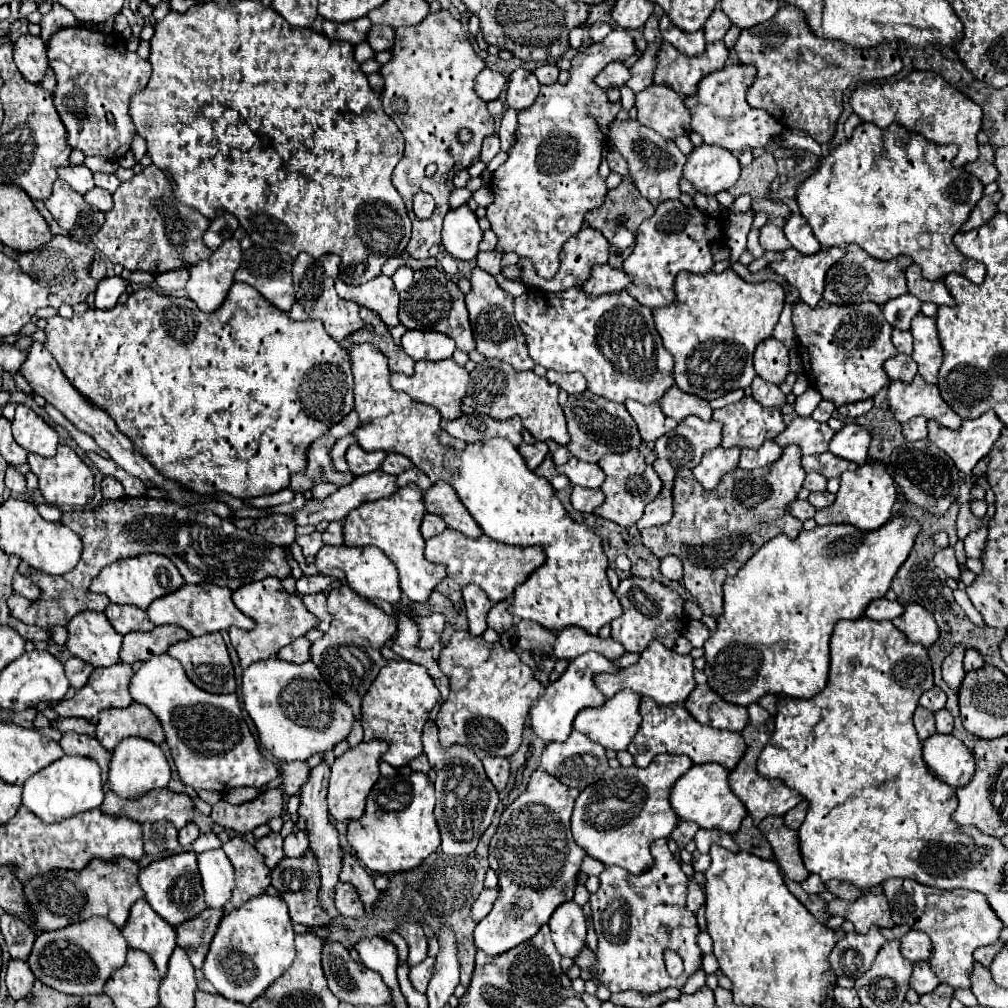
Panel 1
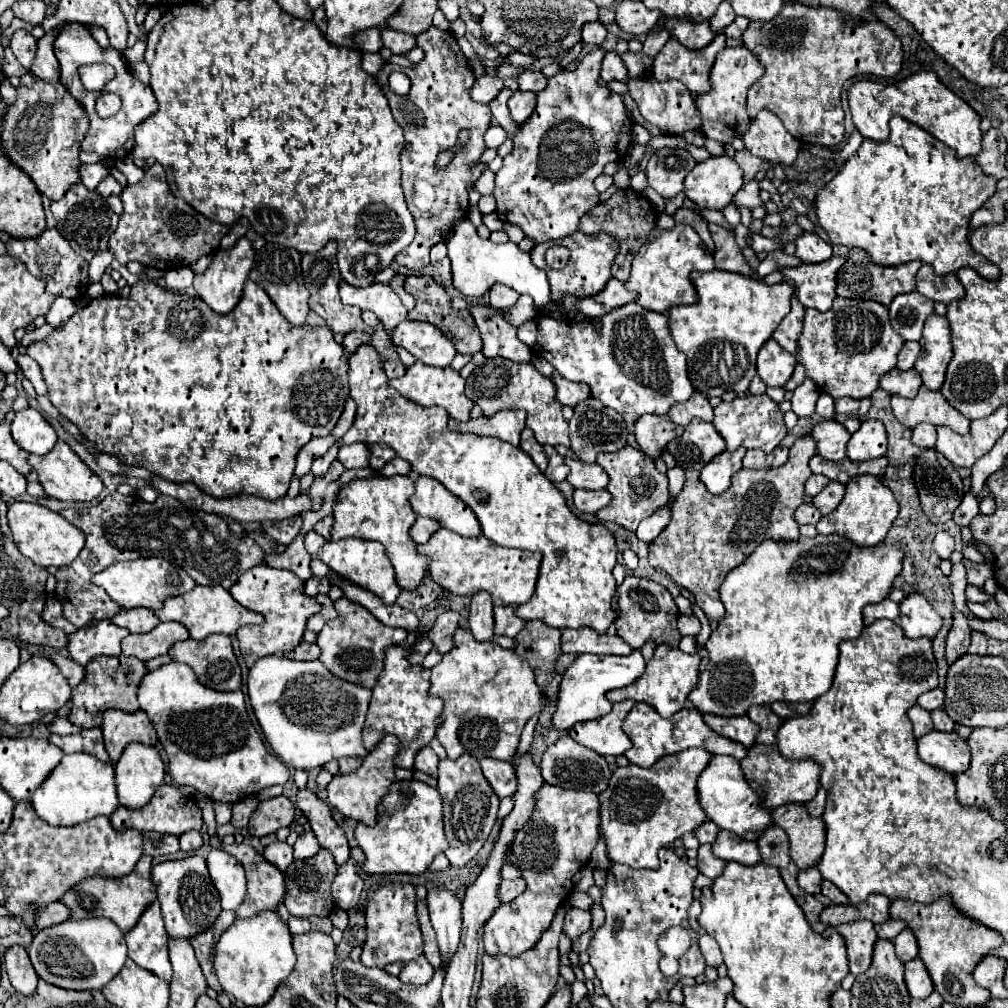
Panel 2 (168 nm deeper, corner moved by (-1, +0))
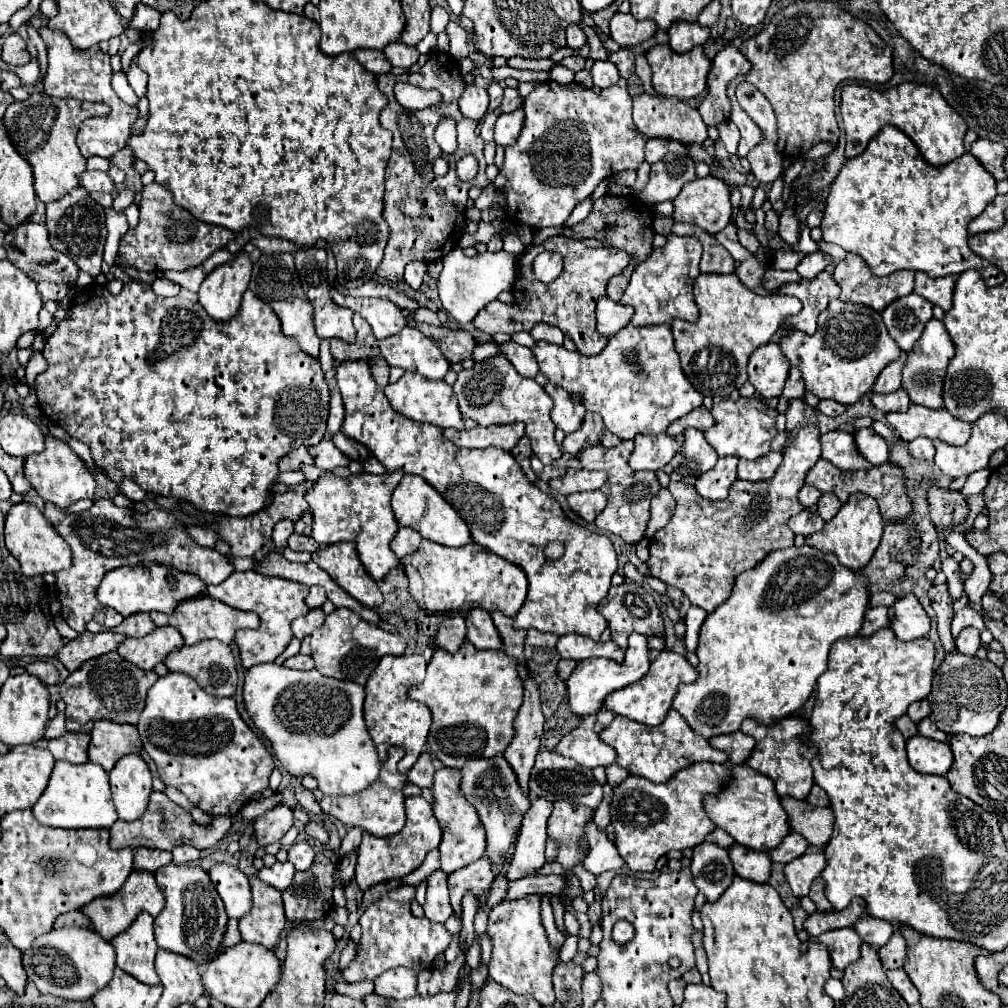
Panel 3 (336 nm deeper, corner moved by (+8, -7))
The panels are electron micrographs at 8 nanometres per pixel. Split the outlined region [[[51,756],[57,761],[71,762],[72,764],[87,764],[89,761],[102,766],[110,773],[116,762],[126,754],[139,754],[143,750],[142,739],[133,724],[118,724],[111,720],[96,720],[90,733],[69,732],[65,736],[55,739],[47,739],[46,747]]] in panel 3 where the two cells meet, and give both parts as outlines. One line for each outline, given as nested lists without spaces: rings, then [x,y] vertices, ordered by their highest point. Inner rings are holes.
[[[97,719],[89,734],[89,761],[102,766],[108,773],[120,757],[132,753],[139,754],[143,750],[142,739],[133,724],[118,724],[111,720]]]
[[[66,731],[66,735],[61,736],[61,738],[47,739],[45,749],[50,751],[51,756],[54,756],[57,761],[87,764],[90,742],[89,733]]]

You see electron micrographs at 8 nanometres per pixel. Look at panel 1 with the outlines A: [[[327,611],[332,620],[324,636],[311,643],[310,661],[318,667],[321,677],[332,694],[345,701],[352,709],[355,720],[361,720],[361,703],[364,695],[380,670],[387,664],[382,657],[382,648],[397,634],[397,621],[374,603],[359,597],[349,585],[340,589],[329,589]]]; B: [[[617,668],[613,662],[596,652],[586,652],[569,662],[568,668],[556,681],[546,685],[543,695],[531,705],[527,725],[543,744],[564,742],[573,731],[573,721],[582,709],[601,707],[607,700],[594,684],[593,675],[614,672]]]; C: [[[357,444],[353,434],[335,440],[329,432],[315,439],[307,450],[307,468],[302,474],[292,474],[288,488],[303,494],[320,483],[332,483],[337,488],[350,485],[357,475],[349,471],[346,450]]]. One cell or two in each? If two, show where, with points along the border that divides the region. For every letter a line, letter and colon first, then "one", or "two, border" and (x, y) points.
A: one
B: one
C: two, border (336, 440), (331, 447), (329, 455), (333, 465), (338, 470), (341, 472), (348, 471)

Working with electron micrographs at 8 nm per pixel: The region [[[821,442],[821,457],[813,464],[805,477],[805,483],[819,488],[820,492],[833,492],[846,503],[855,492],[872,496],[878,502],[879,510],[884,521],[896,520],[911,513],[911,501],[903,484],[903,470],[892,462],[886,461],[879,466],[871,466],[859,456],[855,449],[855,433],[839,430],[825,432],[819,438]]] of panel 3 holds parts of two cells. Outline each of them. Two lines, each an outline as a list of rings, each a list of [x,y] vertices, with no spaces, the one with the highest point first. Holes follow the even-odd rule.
[[[836,429],[821,434],[819,442],[821,442],[822,459],[829,460],[835,468],[858,470],[871,467],[859,456],[858,449],[855,449],[855,433],[849,434]]]
[[[820,457],[806,474],[805,483],[819,488],[820,492],[823,493],[833,492],[843,503],[846,503],[855,492],[872,496],[875,502],[878,502],[884,521],[900,519],[909,516],[911,513],[911,501],[903,484],[903,470],[889,461],[879,464],[879,466],[871,466],[868,469],[842,470],[835,468],[829,460]]]

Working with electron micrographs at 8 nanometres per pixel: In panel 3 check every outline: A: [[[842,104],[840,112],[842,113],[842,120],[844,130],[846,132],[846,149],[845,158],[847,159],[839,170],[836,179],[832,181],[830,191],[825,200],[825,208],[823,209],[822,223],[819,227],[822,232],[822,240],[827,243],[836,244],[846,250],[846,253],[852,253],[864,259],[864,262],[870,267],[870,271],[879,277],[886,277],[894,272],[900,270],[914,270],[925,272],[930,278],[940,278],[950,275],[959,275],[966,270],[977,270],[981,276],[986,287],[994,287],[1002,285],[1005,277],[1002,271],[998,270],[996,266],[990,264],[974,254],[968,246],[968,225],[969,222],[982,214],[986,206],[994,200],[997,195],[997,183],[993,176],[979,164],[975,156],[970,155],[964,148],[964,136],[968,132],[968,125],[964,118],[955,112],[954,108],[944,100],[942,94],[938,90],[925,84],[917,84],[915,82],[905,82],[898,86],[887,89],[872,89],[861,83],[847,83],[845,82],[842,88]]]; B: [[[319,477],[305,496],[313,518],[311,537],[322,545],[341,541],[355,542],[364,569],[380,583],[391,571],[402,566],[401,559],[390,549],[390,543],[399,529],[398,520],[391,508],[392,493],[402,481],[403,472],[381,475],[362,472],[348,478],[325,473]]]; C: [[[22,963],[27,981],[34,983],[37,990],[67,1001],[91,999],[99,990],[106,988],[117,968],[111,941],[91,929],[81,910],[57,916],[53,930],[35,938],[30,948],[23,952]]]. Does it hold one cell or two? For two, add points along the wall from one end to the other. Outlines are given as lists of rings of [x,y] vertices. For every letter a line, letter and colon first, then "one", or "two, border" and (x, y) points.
A: two, border (966, 153), (949, 163), (933, 165), (898, 127), (887, 124), (859, 154), (847, 159)
B: one
C: two, border (90, 927), (64, 926), (53, 929)

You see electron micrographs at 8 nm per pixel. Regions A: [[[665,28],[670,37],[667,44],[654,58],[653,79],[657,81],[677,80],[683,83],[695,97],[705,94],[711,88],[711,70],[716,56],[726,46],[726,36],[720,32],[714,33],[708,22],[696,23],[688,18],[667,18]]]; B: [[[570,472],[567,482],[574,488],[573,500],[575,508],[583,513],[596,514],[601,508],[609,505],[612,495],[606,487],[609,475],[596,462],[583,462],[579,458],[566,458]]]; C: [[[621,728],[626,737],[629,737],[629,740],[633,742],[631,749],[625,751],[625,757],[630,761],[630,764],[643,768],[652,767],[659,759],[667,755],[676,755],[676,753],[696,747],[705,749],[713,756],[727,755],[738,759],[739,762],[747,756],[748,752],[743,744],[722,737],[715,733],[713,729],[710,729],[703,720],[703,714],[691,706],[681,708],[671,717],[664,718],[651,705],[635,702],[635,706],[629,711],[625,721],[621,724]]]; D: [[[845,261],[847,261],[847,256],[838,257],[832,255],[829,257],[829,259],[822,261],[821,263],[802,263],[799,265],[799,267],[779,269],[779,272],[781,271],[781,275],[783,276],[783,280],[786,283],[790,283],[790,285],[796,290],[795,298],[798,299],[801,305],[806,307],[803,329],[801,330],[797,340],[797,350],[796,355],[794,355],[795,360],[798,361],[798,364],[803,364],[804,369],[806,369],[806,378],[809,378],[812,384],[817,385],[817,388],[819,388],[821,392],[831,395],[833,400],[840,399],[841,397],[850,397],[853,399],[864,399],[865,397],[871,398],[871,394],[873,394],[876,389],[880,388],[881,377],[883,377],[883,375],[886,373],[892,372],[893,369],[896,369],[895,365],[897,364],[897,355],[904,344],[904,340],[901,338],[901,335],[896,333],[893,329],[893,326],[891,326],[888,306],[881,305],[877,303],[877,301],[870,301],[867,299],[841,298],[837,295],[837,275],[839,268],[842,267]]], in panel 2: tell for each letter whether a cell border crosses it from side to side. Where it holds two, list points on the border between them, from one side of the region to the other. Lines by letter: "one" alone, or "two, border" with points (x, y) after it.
A: two, border (716, 33), (705, 46), (693, 49), (687, 48), (673, 36), (670, 36)
B: two, border (605, 488), (584, 489), (577, 487), (574, 489)
C: one
D: two, border (838, 296), (825, 311), (819, 311), (811, 307), (806, 308)

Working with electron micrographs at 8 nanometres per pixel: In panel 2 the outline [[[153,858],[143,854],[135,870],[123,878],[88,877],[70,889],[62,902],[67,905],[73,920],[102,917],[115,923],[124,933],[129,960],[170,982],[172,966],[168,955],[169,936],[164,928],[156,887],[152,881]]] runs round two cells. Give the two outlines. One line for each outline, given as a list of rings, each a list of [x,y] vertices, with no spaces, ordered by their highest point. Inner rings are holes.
[[[145,855],[139,859],[135,870],[123,878],[88,877],[77,886],[70,889],[62,902],[70,910],[70,918],[82,920],[90,918],[106,918],[115,923],[122,933],[127,933],[133,927],[143,912],[158,900],[156,887],[152,881],[153,858]]]
[[[155,900],[139,921],[124,934],[128,958],[142,969],[148,969],[164,981],[172,979],[172,966],[168,955],[169,936],[164,928],[160,903]]]

